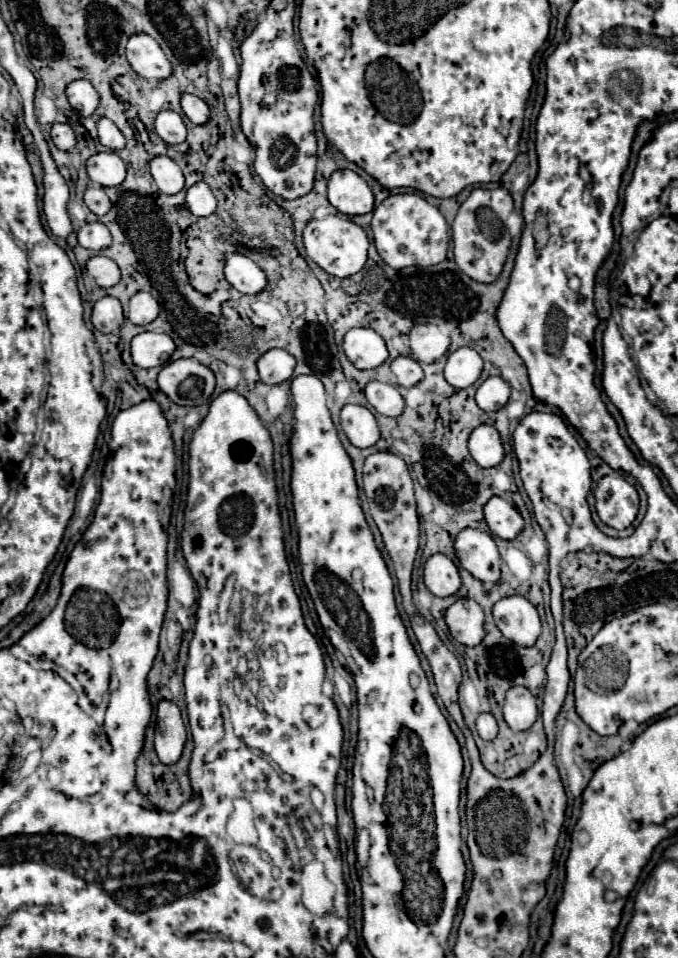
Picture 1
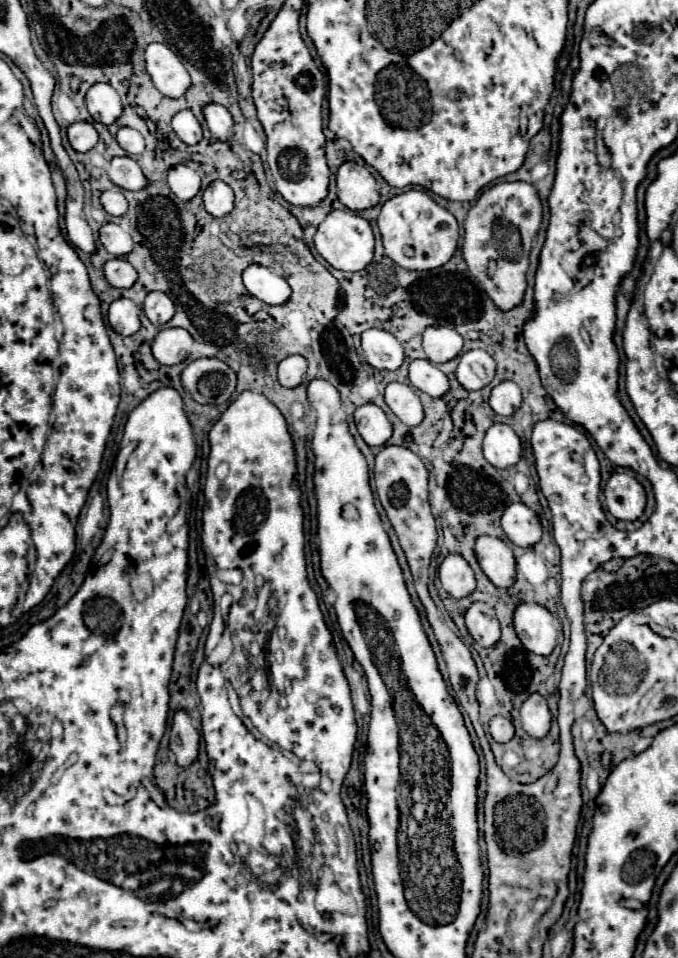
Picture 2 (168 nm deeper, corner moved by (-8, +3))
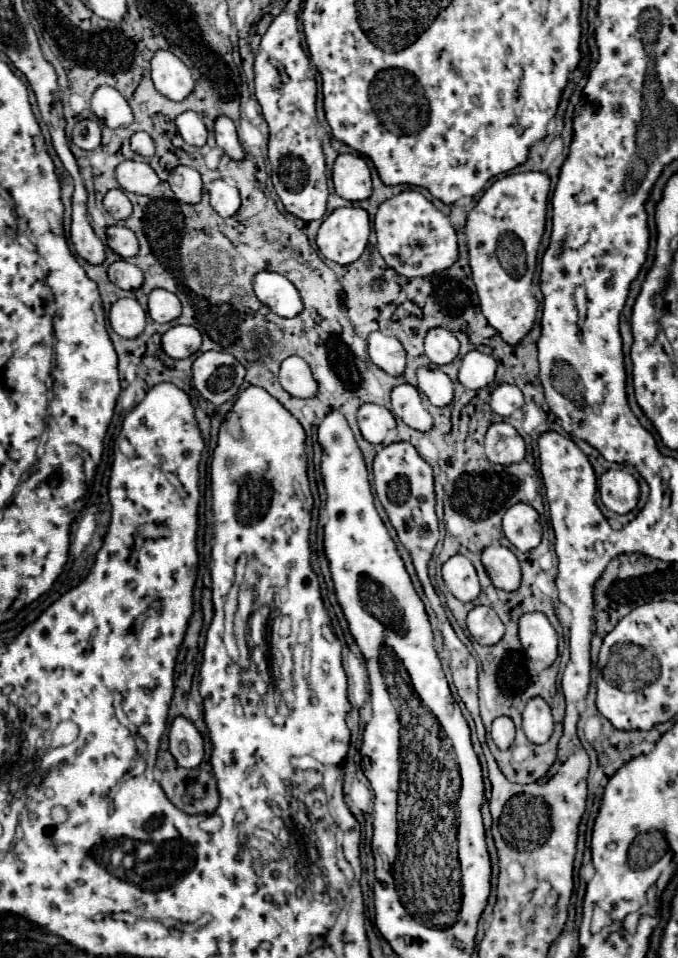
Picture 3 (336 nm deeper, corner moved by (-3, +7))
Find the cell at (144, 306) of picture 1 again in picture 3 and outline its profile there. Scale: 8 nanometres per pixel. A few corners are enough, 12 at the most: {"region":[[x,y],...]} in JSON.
{"region":[[169,290],[149,294],[149,316],[171,322],[181,316],[181,302]]}

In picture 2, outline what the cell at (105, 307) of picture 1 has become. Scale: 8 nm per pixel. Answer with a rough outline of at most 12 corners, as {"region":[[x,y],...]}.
{"region":[[118,298],[108,308],[108,324],[122,336],[140,328],[138,306]]}

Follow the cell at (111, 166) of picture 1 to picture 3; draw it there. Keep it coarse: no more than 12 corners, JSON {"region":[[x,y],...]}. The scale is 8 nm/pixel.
{"region":[[147,162],[117,166],[123,190],[145,196],[161,180]]}

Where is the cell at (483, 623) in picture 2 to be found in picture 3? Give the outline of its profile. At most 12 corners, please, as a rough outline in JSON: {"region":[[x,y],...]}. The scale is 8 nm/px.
{"region":[[475,606],[467,630],[483,646],[497,644],[505,626],[491,606]]}

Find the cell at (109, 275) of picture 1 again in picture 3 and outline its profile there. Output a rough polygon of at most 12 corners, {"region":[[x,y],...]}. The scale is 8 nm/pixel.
{"region":[[127,260],[109,266],[109,280],[121,290],[143,286],[143,272]]}

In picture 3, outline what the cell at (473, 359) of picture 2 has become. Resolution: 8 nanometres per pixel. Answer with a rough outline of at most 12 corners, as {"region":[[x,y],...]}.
{"region":[[477,350],[461,360],[459,382],[471,390],[493,382],[497,362]]}

